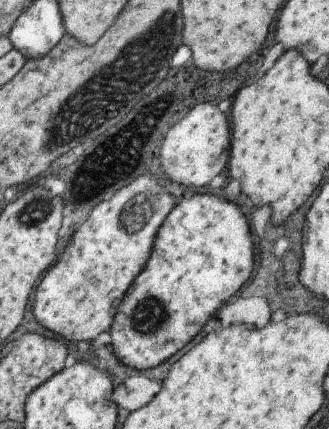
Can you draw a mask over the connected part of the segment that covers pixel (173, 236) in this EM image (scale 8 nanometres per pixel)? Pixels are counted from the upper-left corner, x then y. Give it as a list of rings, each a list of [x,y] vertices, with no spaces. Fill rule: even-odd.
[[[195,194],[187,200],[179,201],[179,204],[167,214],[167,220],[163,220],[161,228],[157,230],[151,256],[143,272],[135,276],[131,288],[119,302],[119,310],[115,312],[109,330],[113,356],[123,366],[137,370],[161,364],[171,354],[181,350],[201,330],[201,326],[209,320],[209,316],[217,310],[217,306],[221,306],[225,300],[233,296],[233,292],[241,288],[241,284],[247,280],[251,272],[251,266],[253,266],[251,234],[241,212],[233,204],[217,200],[211,194]]]

